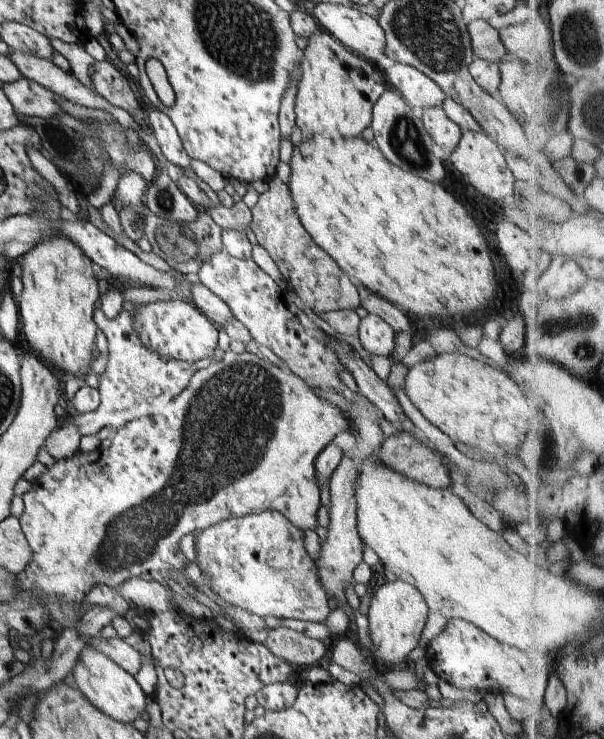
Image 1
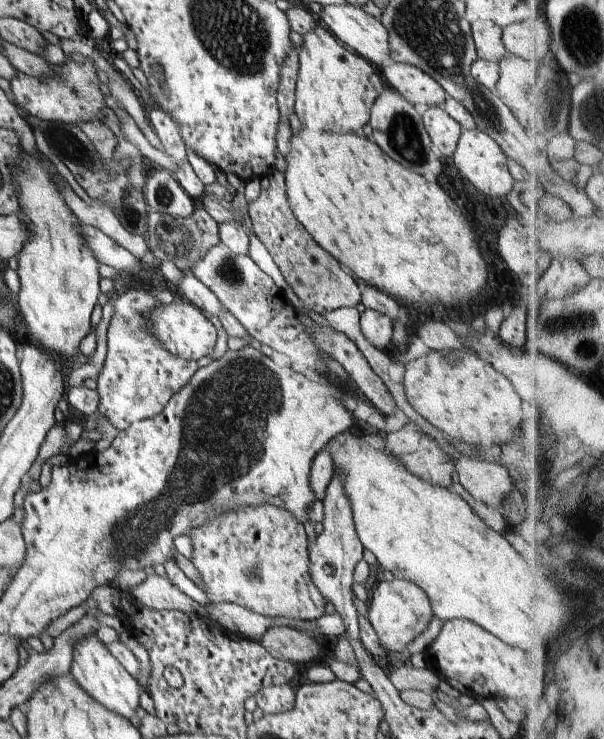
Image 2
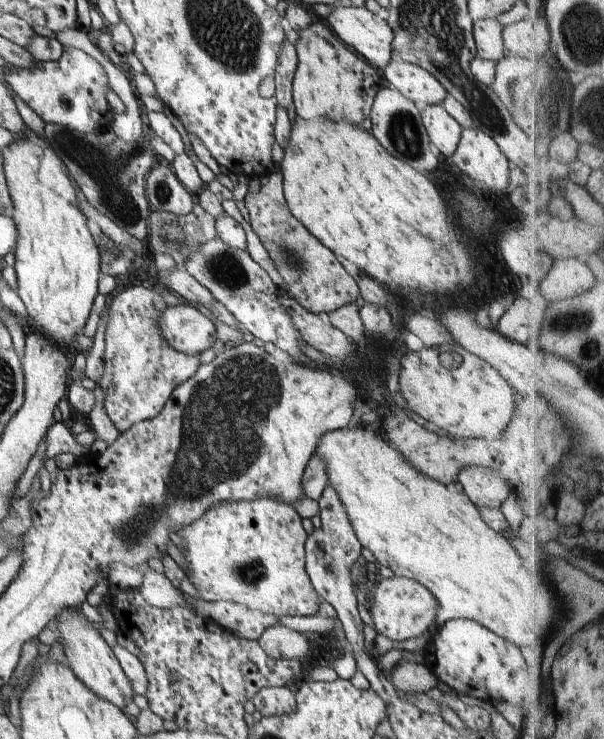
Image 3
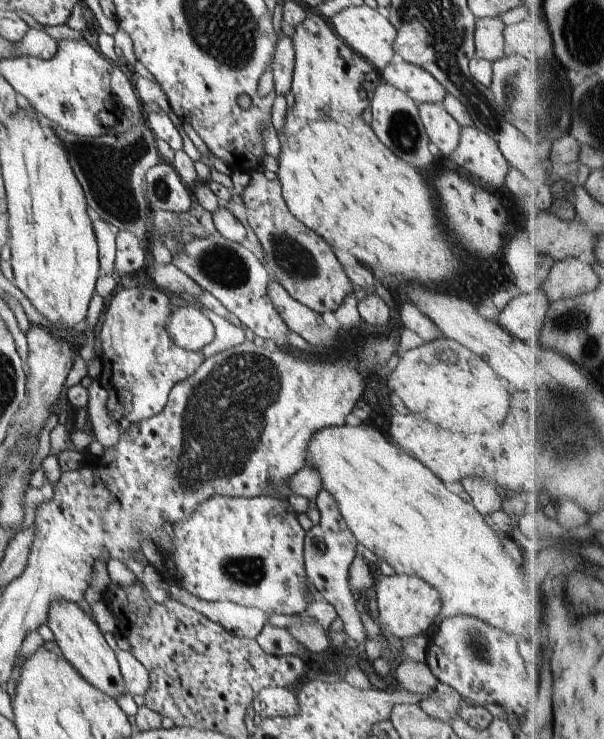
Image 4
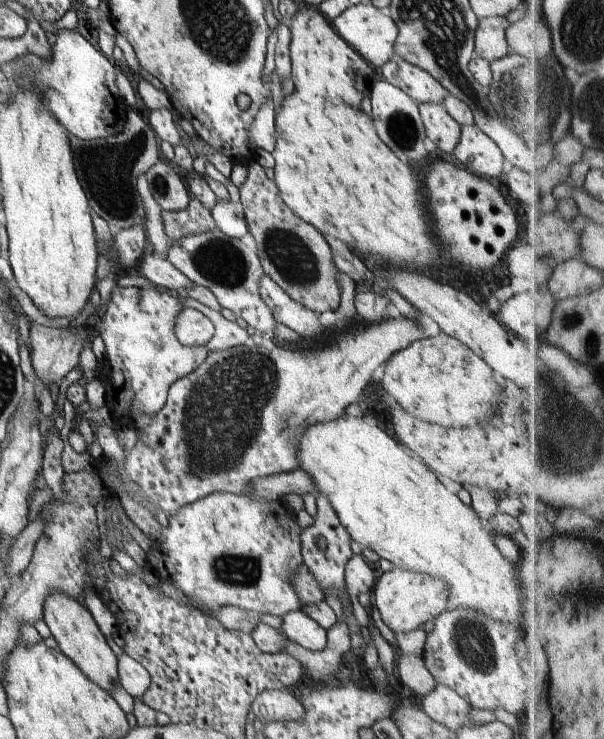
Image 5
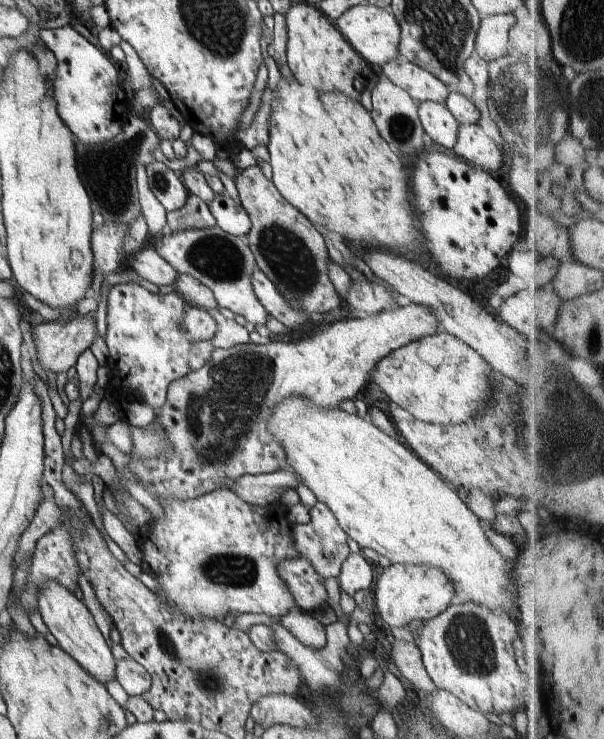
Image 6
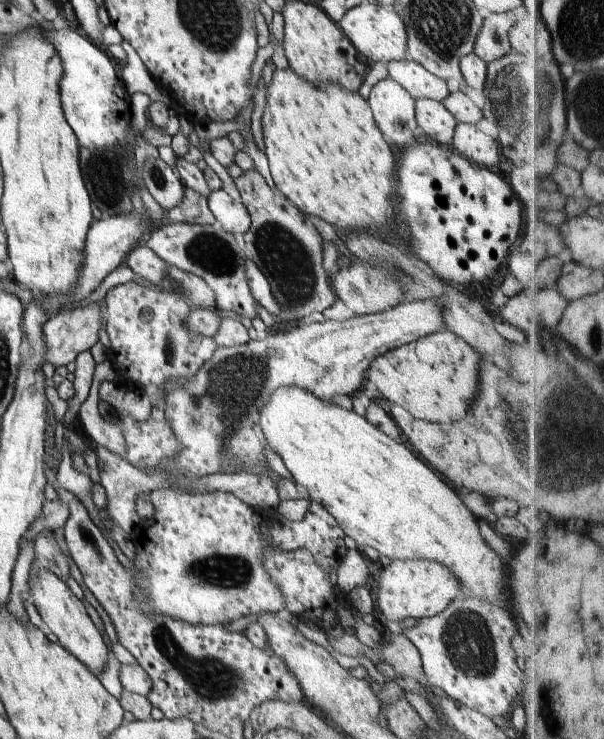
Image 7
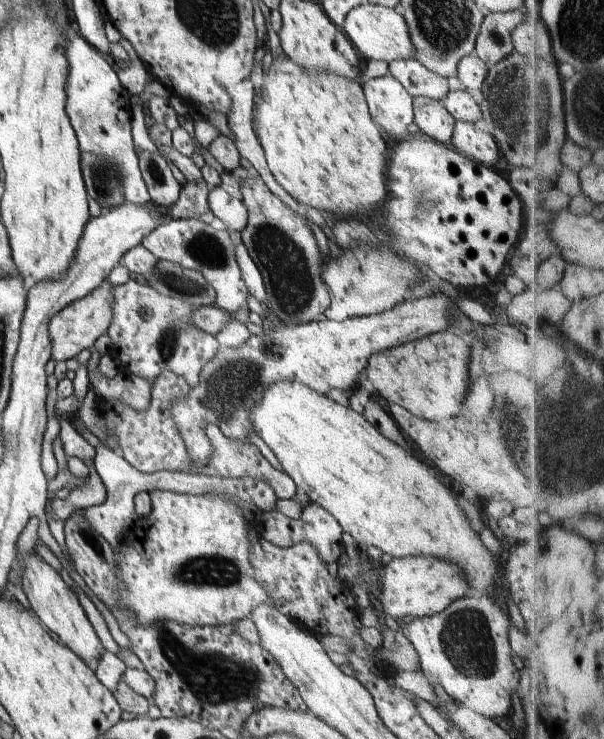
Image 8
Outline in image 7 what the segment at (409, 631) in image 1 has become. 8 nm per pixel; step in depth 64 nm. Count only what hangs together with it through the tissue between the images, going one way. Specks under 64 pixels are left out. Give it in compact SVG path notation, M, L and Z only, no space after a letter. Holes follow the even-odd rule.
M406 559L393 560L388 566L383 568L380 575L378 603L376 611L381 611L387 620L396 620L401 624L405 618L430 618L442 612L454 599L461 596L461 586L459 580L451 573L450 569L439 562L426 559Z

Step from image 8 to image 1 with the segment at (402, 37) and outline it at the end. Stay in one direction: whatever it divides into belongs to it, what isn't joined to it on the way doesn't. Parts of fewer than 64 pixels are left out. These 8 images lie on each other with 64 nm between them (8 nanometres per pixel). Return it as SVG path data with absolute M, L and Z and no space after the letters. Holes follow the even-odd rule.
M318 3L312 16L346 49L372 64L384 55L386 38L380 24L350 4Z

